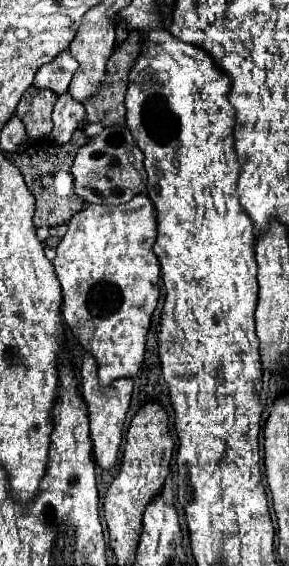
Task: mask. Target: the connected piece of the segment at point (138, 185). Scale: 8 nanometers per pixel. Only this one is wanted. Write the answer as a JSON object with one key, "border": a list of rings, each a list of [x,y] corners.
{"border":[[[109,126],[85,144],[71,166],[75,178],[75,194],[87,204],[123,204],[145,190],[147,174],[143,168],[143,152],[133,142],[127,126]]]}

